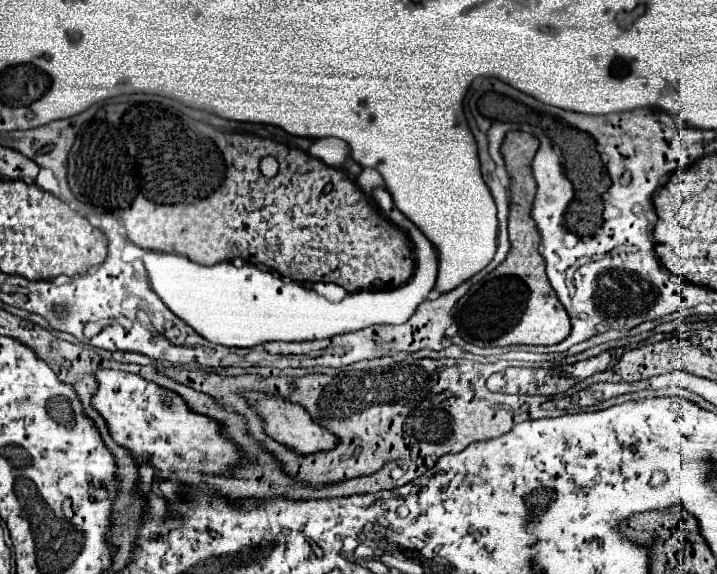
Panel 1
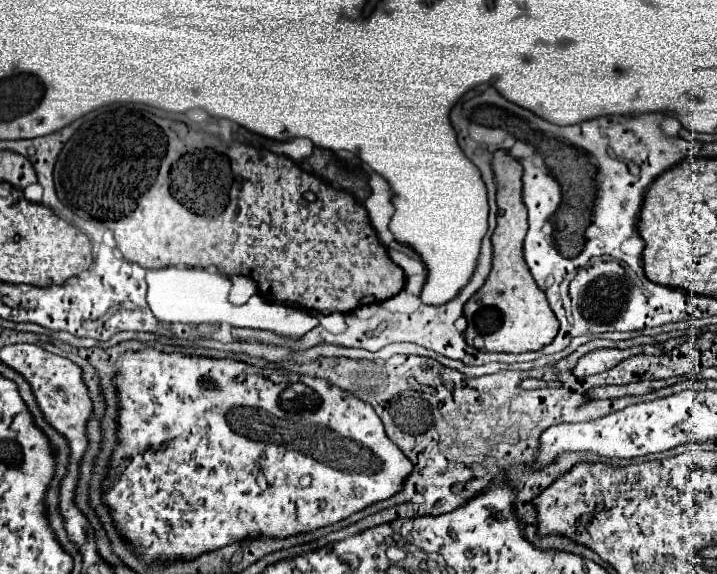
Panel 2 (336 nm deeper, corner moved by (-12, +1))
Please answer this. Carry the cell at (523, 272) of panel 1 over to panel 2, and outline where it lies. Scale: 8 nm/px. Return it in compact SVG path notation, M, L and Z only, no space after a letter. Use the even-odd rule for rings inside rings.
M498 150L492 154L492 170L496 178L496 200L498 200L498 226L492 234L492 270L484 282L484 286L466 302L464 306L464 316L468 320L468 330L464 332L468 344L472 344L474 336L480 334L482 338L496 334L502 330L504 324L504 312L510 318L516 318L516 312L520 312L520 350L500 350L498 344L484 344L482 350L486 352L530 352L530 350L540 350L546 344L554 340L558 334L558 322L556 316L552 314L548 300L544 298L544 292L536 286L532 280L532 274L528 274L528 266L522 258L522 242L528 230L526 224L526 206L522 202L522 170L520 162L510 158L506 152Z

